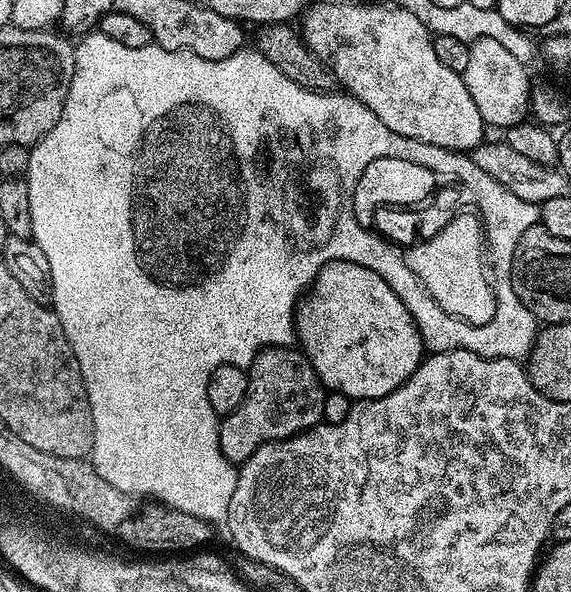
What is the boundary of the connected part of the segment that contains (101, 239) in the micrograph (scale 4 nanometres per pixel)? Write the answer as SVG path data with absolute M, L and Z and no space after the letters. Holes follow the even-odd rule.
M98 31L91 32L86 34L88 37L85 38L80 45L76 44L74 46L75 69L71 73L71 85L67 88L67 98L65 99L63 110L57 119L57 123L36 145L30 146L25 170L25 184L27 187L27 212L31 223L30 238L37 243L37 247L41 247L41 251L45 255L45 259L51 268L50 296L52 298L55 297L55 301L53 300L53 308L55 314L61 319L61 327L73 347L73 355L77 359L80 371L83 373L83 382L87 388L87 398L91 404L91 414L93 415L93 423L95 424L93 464L96 471L101 474L110 485L117 487L123 493L130 493L137 497L158 501L168 509L176 509L178 513L197 515L197 519L205 519L212 523L222 522L229 511L229 503L233 499L233 491L235 490L235 484L239 481L239 475L236 466L228 461L227 456L223 454L219 446L221 418L219 414L213 411L213 407L209 403L209 391L207 390L209 387L209 379L213 375L213 371L217 371L217 367L221 367L222 365L242 365L249 367L255 362L255 358L258 357L264 349L286 349L294 346L297 341L297 306L300 304L301 298L310 290L318 274L322 272L327 265L338 261L352 261L361 267L369 267L369 271L377 271L377 275L381 275L381 279L385 279L385 283L389 283L389 287L393 287L393 291L397 291L397 299L401 299L401 303L405 303L405 311L409 311L409 315L413 315L413 319L417 323L417 331L423 340L424 350L430 351L431 353L440 353L441 351L457 351L460 349L461 351L473 351L482 357L504 357L510 361L517 362L522 362L524 359L530 357L531 350L535 347L537 322L533 314L529 311L529 307L525 307L525 303L521 303L521 299L517 295L517 291L511 282L511 272L513 271L515 248L521 239L521 235L525 231L529 231L529 227L540 224L540 206L529 203L525 199L520 199L517 195L513 195L513 191L509 191L509 187L497 183L497 179L493 179L493 175L487 174L486 171L481 171L481 167L477 167L477 163L473 163L473 159L468 154L455 153L451 149L437 147L433 143L421 143L421 139L409 139L405 135L397 135L397 131L389 131L389 127L385 127L385 123L381 123L381 119L377 119L377 115L373 111L369 111L369 107L365 107L365 103L361 103L355 97L346 95L341 91L318 93L317 91L309 91L305 87L300 87L297 83L293 83L293 79L289 79L289 75L281 75L281 71L277 71L277 67L273 67L273 63L269 63L269 59L265 59L265 55L259 52L258 48L251 47L250 49L250 47L244 47L238 49L233 55L229 55L229 59L217 59L214 61L213 59L201 59L196 53L189 53L181 49L163 49L160 45L154 43L146 45L145 47L137 47L136 49L133 47L125 47L122 43L117 43L117 39L109 39L109 35ZM382 157L396 157L397 159L409 160L411 163L421 164L422 167L434 169L440 178L444 179L444 177L448 177L446 179L448 182L458 183L460 186L465 187L466 192L470 194L470 196L471 193L475 196L475 201L479 204L477 213L482 220L486 234L489 269L490 272L493 275L495 273L497 277L496 279L494 275L493 281L496 297L496 313L493 315L491 322L485 323L483 326L469 325L461 318L447 314L446 311L439 306L438 302L433 299L433 295L426 290L425 284L421 279L413 273L413 268L407 265L406 260L401 259L400 246L384 240L379 233L362 226L354 217L354 188L357 187L357 181L361 178L362 172L365 171L365 167L367 167L369 163Z

